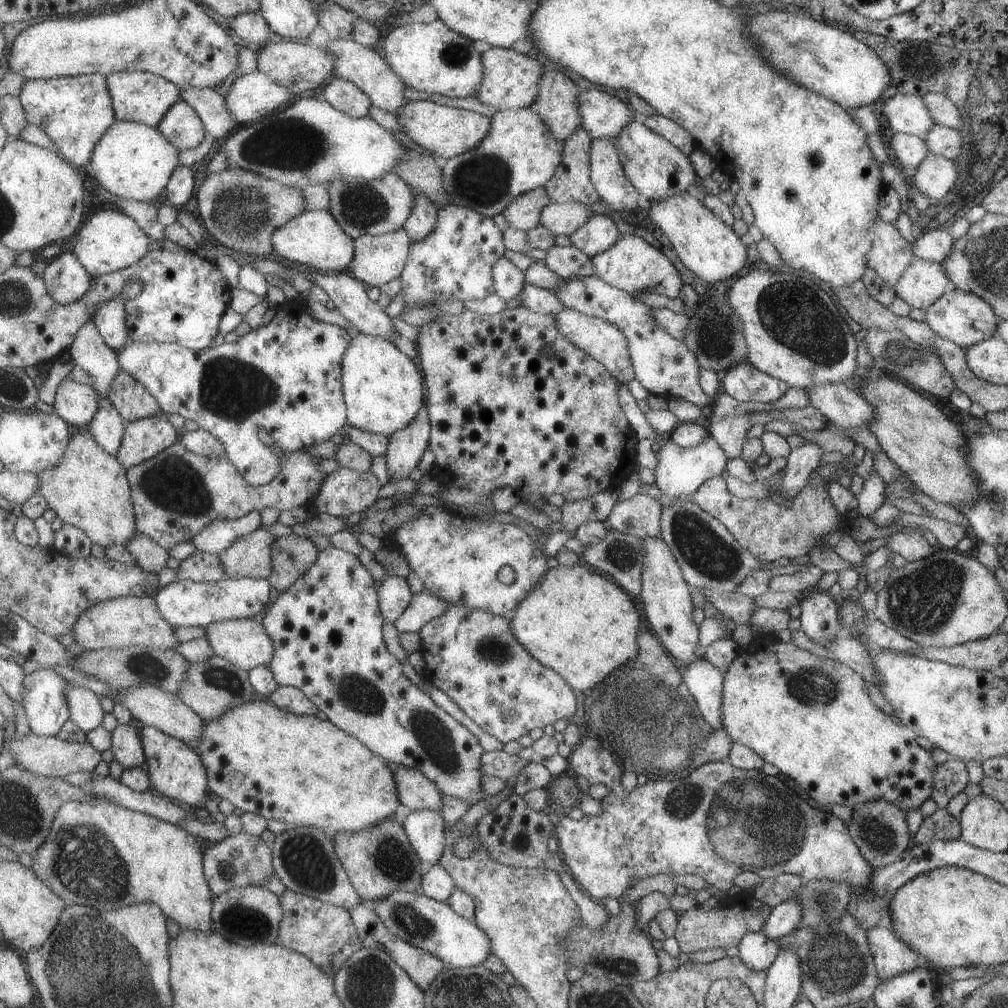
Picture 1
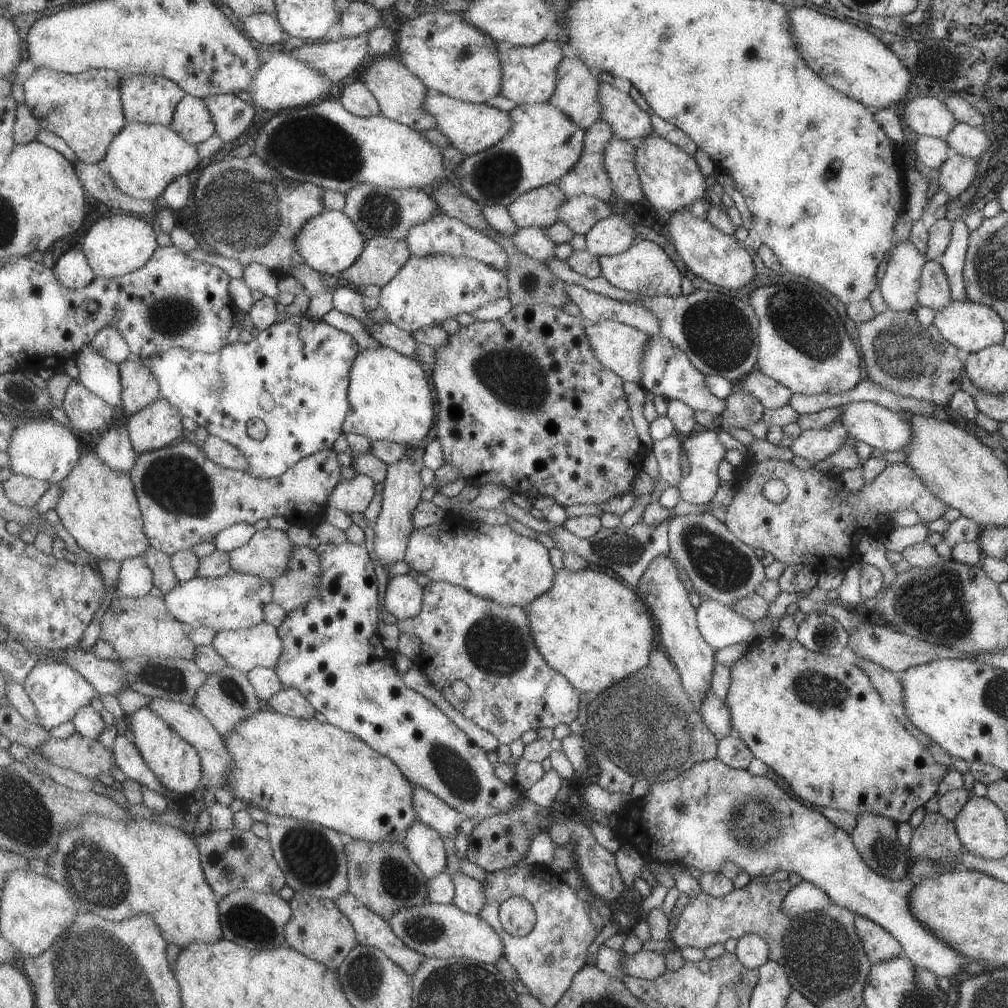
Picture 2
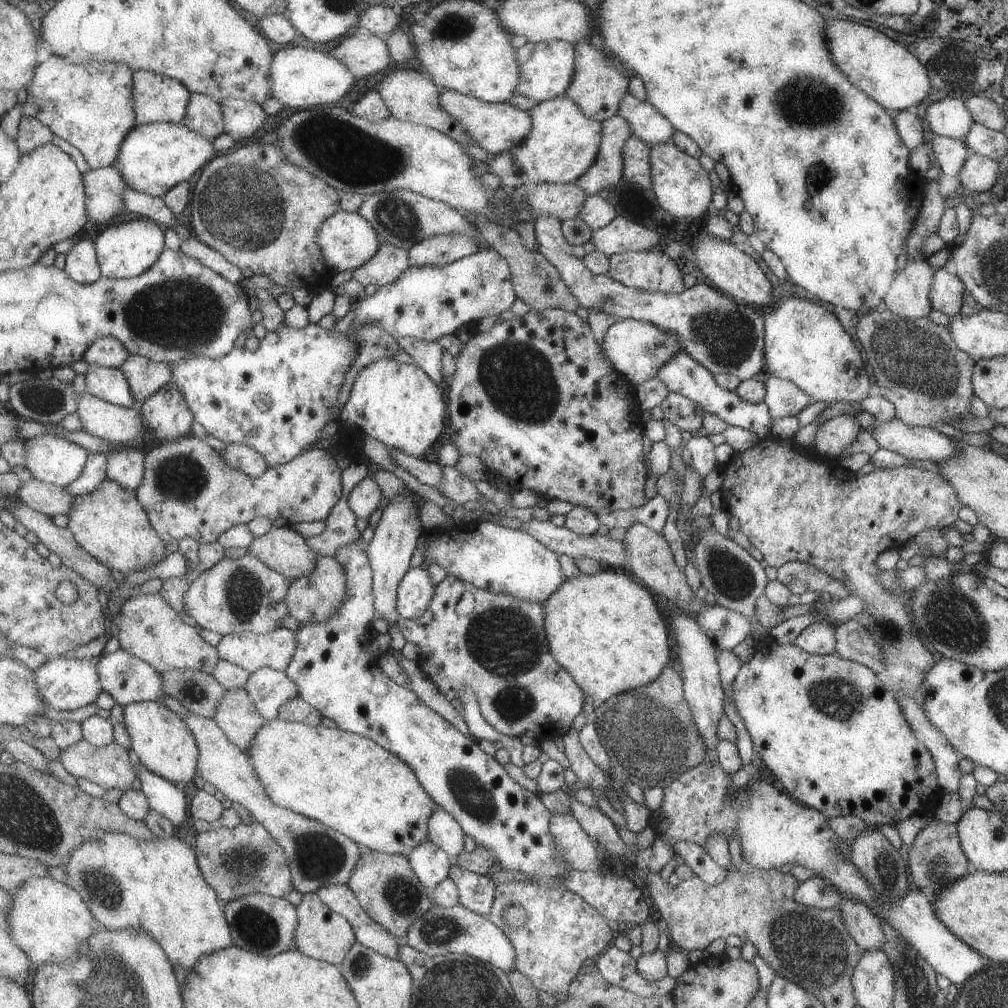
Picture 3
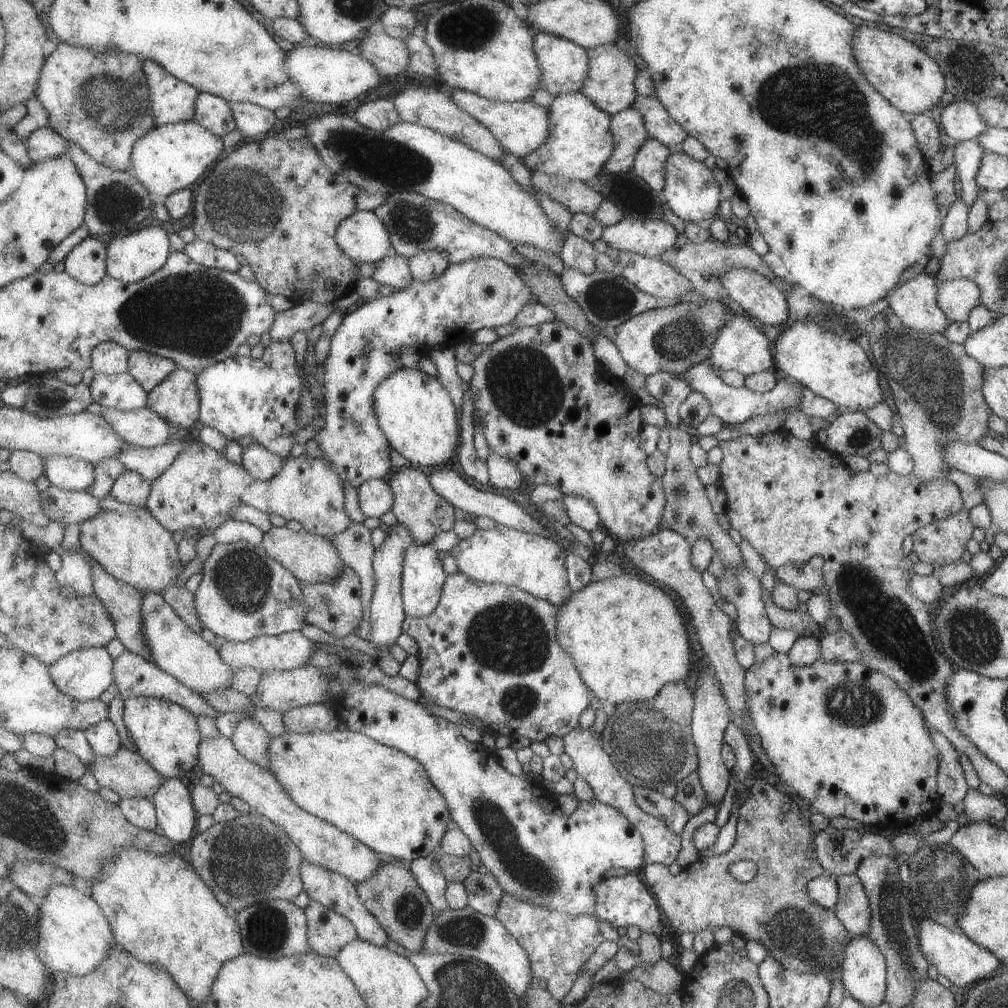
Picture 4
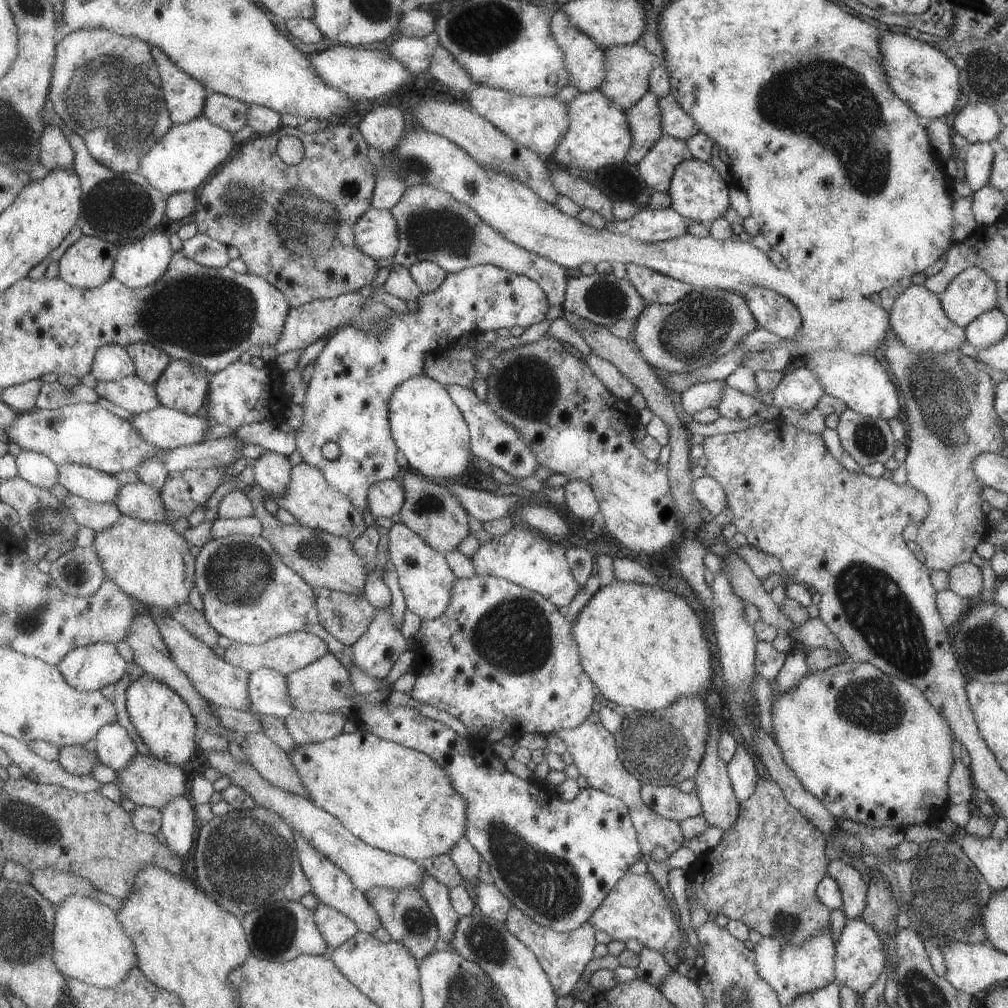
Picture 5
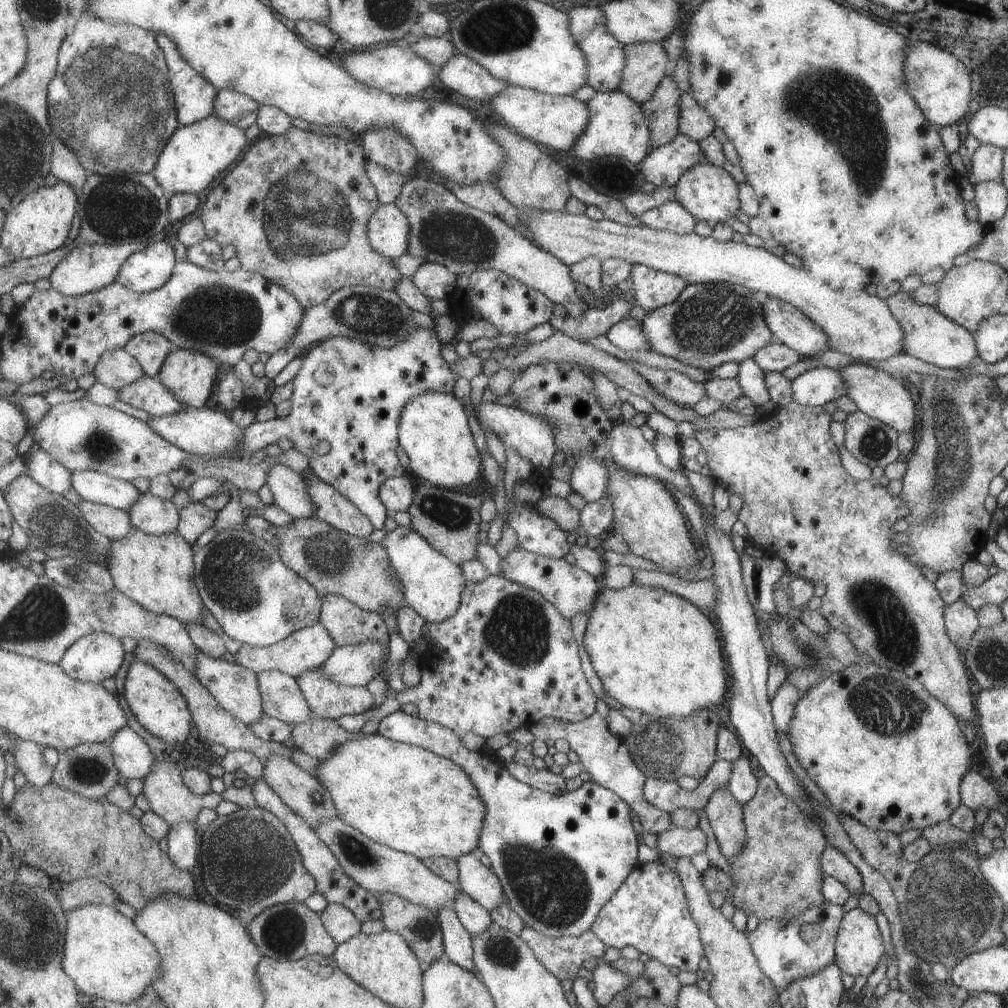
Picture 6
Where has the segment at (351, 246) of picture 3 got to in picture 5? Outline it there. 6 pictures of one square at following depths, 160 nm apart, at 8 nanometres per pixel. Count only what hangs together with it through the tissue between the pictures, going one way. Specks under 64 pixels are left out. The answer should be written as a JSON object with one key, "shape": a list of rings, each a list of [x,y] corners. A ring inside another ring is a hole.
{"shape":[[[369,209],[354,226],[356,242],[375,260],[395,258],[401,244],[398,220],[391,210]]]}

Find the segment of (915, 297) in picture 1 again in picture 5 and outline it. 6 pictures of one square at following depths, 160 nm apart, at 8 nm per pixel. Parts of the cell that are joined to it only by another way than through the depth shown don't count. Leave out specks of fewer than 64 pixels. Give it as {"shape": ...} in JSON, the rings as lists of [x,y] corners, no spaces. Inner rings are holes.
{"shape":[[[969,267],[951,279],[938,299],[945,316],[964,328],[976,316],[996,306],[996,286],[982,269]]]}

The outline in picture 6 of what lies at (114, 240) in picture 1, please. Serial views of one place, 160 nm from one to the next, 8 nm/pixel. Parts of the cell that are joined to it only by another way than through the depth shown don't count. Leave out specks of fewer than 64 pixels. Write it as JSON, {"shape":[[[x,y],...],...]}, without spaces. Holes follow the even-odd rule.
{"shape":[[[159,238],[126,260],[118,281],[132,291],[148,293],[170,280],[178,261],[174,245]]]}

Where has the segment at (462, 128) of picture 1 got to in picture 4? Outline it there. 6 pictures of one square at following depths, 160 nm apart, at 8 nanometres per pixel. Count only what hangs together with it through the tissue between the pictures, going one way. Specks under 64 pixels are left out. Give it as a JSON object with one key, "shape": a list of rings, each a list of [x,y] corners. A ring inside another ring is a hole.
{"shape":[[[454,89],[451,96],[459,107],[482,122],[495,135],[495,138],[498,138],[507,152],[514,154],[520,160],[534,153],[549,134],[549,114],[544,107],[526,101],[492,101],[463,89]]]}

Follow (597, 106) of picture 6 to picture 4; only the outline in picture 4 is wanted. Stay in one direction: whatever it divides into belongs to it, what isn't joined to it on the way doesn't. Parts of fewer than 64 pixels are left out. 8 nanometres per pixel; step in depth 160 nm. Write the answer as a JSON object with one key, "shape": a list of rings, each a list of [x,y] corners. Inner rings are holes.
{"shape":[[[579,91],[554,96],[546,109],[549,114],[549,134],[534,153],[520,160],[525,168],[531,174],[540,172],[584,183],[597,177],[613,150],[614,140],[609,130],[611,117]]]}

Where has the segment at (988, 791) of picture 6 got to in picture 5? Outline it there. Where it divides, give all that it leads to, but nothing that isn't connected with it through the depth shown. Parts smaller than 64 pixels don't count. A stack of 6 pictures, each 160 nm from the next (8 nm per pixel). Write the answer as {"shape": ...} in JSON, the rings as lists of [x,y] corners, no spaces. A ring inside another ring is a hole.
{"shape":[[[953,740],[952,751],[954,752],[954,759],[950,773],[947,775],[946,791],[949,804],[969,805],[971,792],[973,792],[973,788],[971,788],[971,775],[969,768],[961,762],[962,758],[959,756],[959,748],[961,748],[960,744]]]}

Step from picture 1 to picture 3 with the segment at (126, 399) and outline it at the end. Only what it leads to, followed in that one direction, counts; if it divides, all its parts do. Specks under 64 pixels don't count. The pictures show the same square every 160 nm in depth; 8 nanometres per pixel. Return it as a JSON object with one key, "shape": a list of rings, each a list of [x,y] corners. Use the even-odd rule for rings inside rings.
{"shape":[[[130,355],[122,366],[134,397],[145,402],[174,379],[172,365],[158,363],[141,355]]]}

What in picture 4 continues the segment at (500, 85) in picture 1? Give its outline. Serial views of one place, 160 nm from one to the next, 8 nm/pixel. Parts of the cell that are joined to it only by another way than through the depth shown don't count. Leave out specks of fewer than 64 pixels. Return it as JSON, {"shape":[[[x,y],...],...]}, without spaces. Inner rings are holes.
{"shape":[[[534,34],[541,86],[551,96],[578,91],[589,70],[587,50],[557,35]]]}

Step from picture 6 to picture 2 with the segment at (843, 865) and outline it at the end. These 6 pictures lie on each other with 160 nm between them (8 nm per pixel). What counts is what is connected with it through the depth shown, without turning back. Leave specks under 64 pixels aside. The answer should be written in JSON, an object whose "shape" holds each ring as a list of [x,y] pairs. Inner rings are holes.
{"shape":[[[854,915],[853,928],[870,964],[904,956],[901,955],[899,942],[896,942],[887,930],[883,930],[881,926],[863,916]]]}

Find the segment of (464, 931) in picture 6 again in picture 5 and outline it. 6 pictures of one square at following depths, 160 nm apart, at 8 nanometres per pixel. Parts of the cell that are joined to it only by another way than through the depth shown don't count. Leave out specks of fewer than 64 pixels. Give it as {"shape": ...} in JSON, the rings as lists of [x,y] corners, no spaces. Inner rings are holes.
{"shape":[[[423,870],[423,877],[420,890],[429,901],[431,910],[437,919],[440,928],[440,937],[450,946],[457,934],[460,914],[454,909],[450,895],[450,888],[440,880],[437,880],[429,871]]]}

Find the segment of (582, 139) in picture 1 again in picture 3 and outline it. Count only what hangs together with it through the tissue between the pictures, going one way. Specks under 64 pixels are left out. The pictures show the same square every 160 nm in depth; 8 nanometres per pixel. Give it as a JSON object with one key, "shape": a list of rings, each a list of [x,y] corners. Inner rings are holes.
{"shape":[[[617,114],[602,120],[600,125],[601,138],[598,144],[597,158],[589,170],[573,182],[587,196],[611,188],[621,180],[621,149],[624,140],[631,136],[629,125]]]}

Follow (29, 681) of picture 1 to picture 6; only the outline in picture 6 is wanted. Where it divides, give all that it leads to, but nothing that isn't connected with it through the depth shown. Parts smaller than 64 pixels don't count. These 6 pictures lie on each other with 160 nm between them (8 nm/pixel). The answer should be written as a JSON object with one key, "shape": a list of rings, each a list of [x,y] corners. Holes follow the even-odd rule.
{"shape":[[[91,633],[66,650],[60,665],[75,680],[101,683],[107,678],[115,678],[125,657],[120,638],[109,633]]]}

